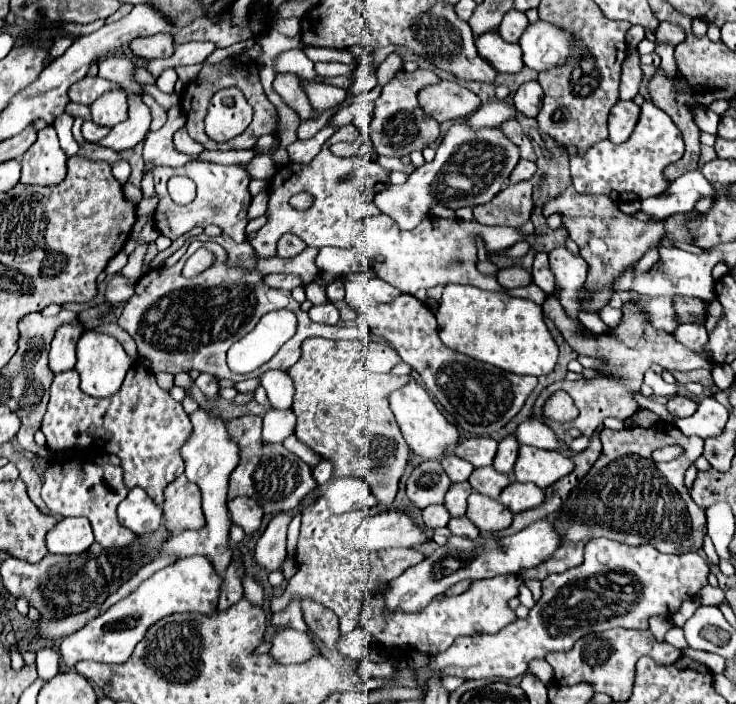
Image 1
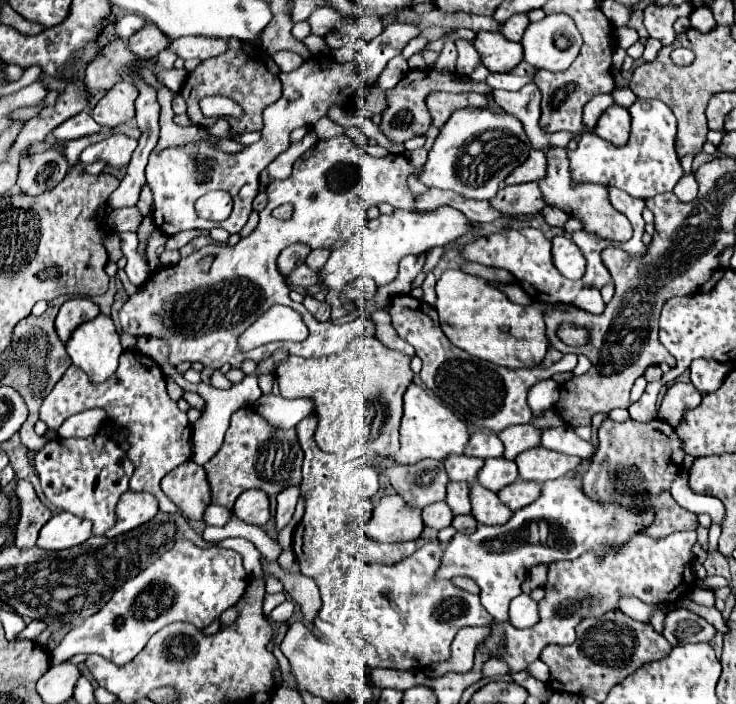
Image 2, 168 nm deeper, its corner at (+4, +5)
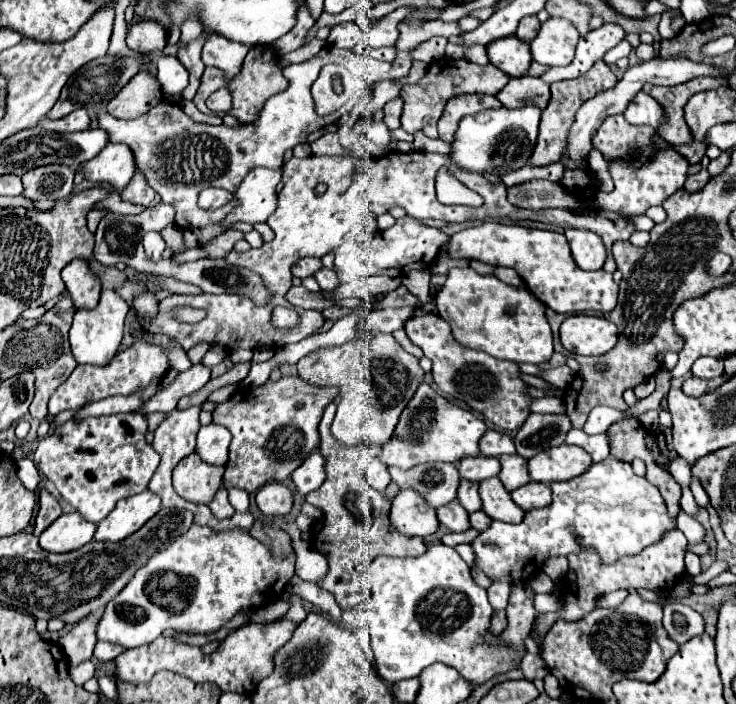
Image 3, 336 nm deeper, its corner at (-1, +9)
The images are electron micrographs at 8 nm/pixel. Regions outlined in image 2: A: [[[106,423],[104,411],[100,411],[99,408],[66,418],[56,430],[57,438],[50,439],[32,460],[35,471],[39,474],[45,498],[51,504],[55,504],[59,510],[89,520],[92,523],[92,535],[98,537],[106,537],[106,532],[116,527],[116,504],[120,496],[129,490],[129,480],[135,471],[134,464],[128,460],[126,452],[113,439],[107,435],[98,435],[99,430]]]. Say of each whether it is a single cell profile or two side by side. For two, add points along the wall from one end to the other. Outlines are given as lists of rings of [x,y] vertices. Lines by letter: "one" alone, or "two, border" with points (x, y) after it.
A: two, border (97, 435), (78, 438), (57, 437)

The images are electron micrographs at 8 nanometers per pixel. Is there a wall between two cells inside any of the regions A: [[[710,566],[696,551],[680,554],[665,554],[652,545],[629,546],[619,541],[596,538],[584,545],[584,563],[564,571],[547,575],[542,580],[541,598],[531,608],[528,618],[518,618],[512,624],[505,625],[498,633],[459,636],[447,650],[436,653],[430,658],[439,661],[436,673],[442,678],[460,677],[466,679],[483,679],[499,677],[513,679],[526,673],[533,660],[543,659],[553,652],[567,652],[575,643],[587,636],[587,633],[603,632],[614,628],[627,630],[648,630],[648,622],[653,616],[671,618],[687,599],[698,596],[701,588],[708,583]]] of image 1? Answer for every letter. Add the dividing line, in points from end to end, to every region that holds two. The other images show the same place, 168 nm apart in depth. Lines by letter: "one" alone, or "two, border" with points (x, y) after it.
A: one

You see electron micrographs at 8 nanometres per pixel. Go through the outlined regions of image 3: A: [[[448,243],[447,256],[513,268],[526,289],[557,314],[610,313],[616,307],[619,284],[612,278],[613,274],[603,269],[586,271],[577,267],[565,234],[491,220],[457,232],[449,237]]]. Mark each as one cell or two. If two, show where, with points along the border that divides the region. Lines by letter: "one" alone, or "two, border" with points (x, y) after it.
A: one

